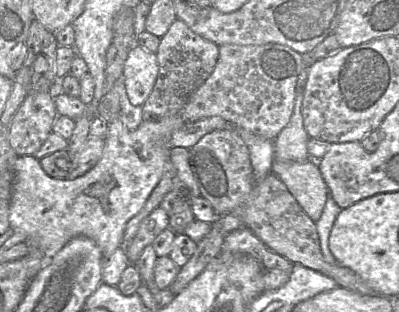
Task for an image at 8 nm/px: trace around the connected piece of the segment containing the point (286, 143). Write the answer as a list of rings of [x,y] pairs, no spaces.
[[[301,55],[305,57],[305,66],[296,82],[294,108],[290,120],[274,140],[274,161],[304,162],[310,158],[306,146],[309,136],[303,127],[301,107],[311,55]]]

